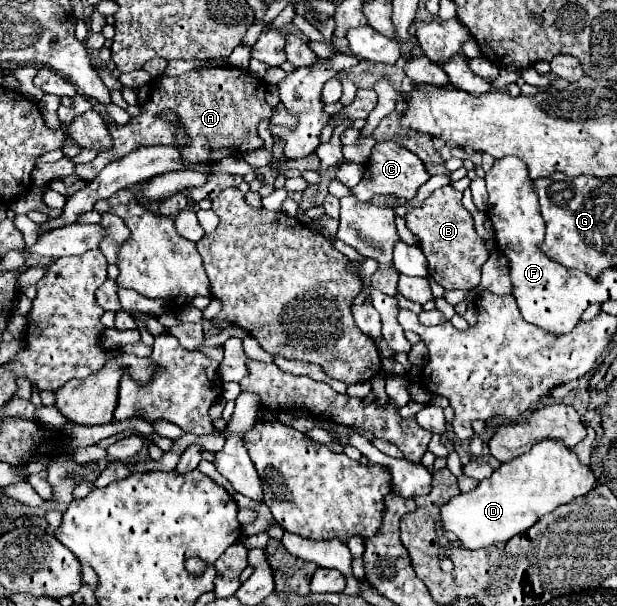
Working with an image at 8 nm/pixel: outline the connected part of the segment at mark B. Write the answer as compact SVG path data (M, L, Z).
M453 185L437 189L419 209L407 213L407 227L419 237L419 247L429 263L429 277L433 277L445 291L449 289L475 289L481 281L481 265L489 259L489 251L475 233L473 217L461 203L461 191Z

